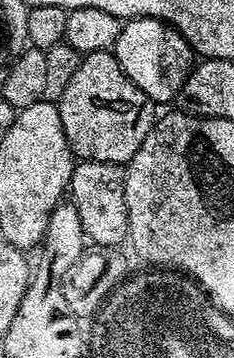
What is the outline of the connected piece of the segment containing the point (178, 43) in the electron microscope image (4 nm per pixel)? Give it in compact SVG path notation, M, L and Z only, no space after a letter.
M131 18L122 25L119 40L113 45L112 54L119 60L119 68L155 104L172 103L187 80L195 58L189 42L174 26L159 18Z

